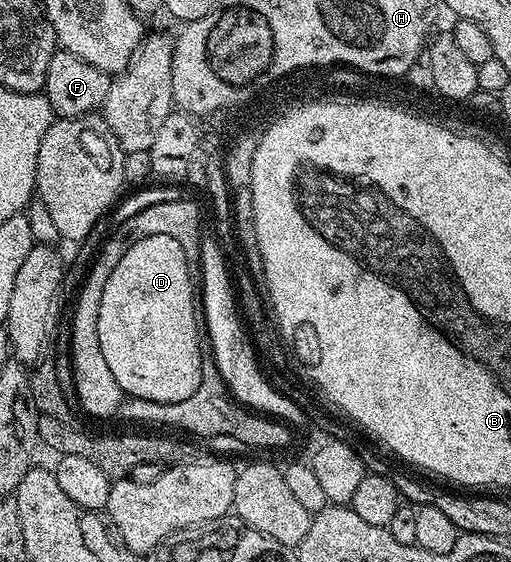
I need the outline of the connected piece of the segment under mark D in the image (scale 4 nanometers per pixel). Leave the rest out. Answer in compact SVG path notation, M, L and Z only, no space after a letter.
M167 234L143 238L130 250L129 256L121 259L121 268L113 272L113 280L107 281L103 302L99 302L99 346L103 346L103 358L107 358L107 366L126 397L175 403L191 398L199 390L201 355L191 307L194 294L183 246Z

